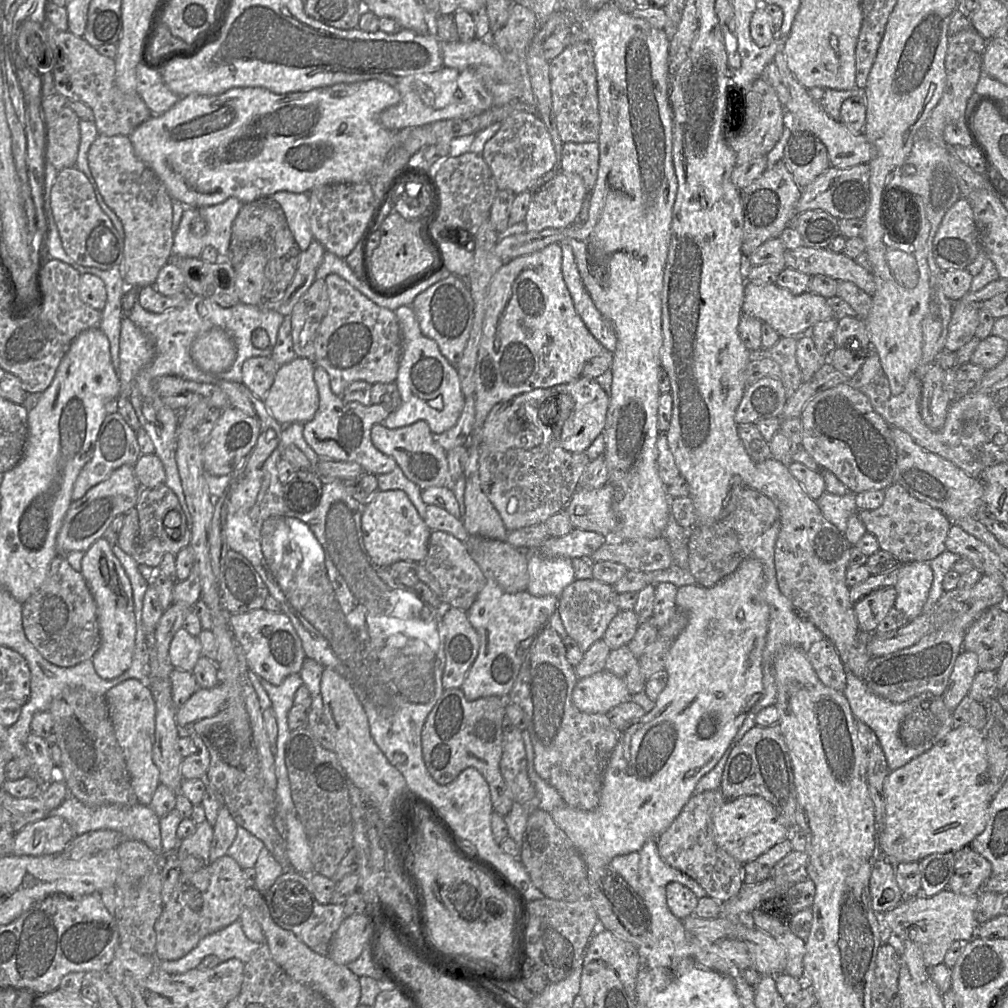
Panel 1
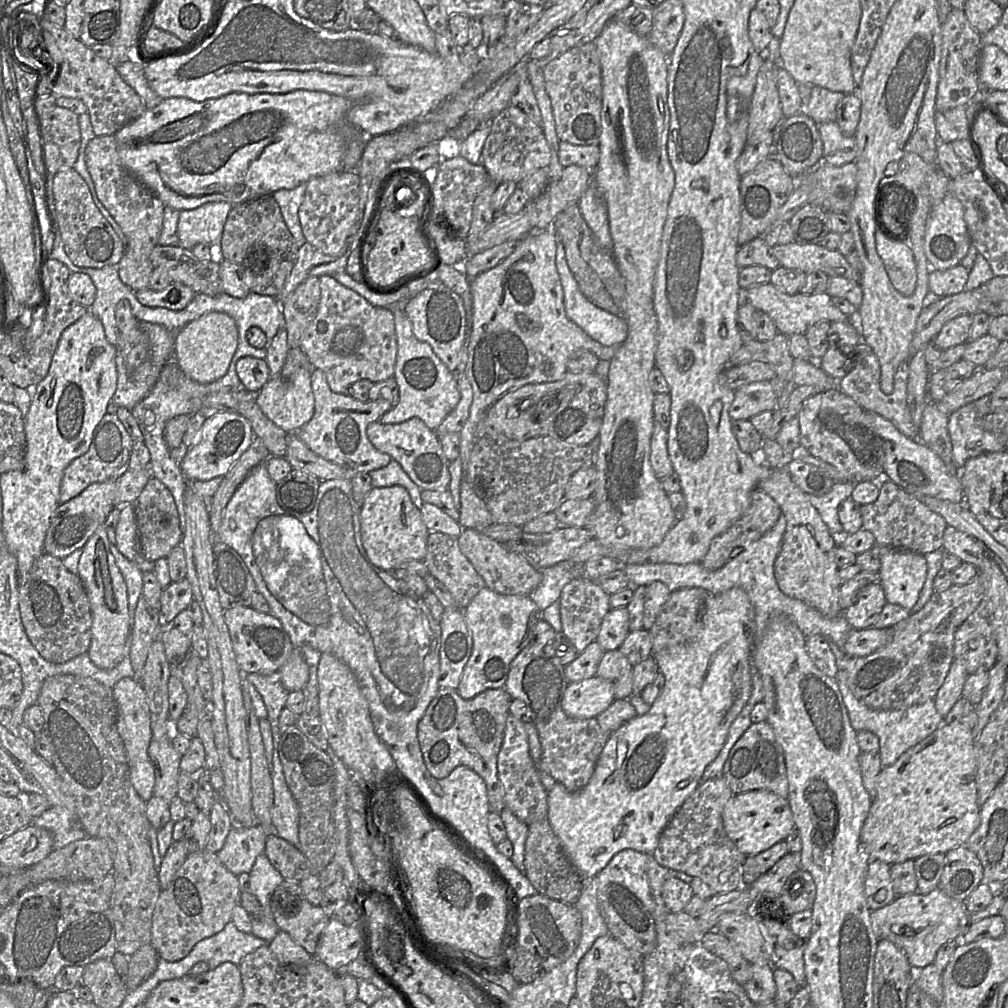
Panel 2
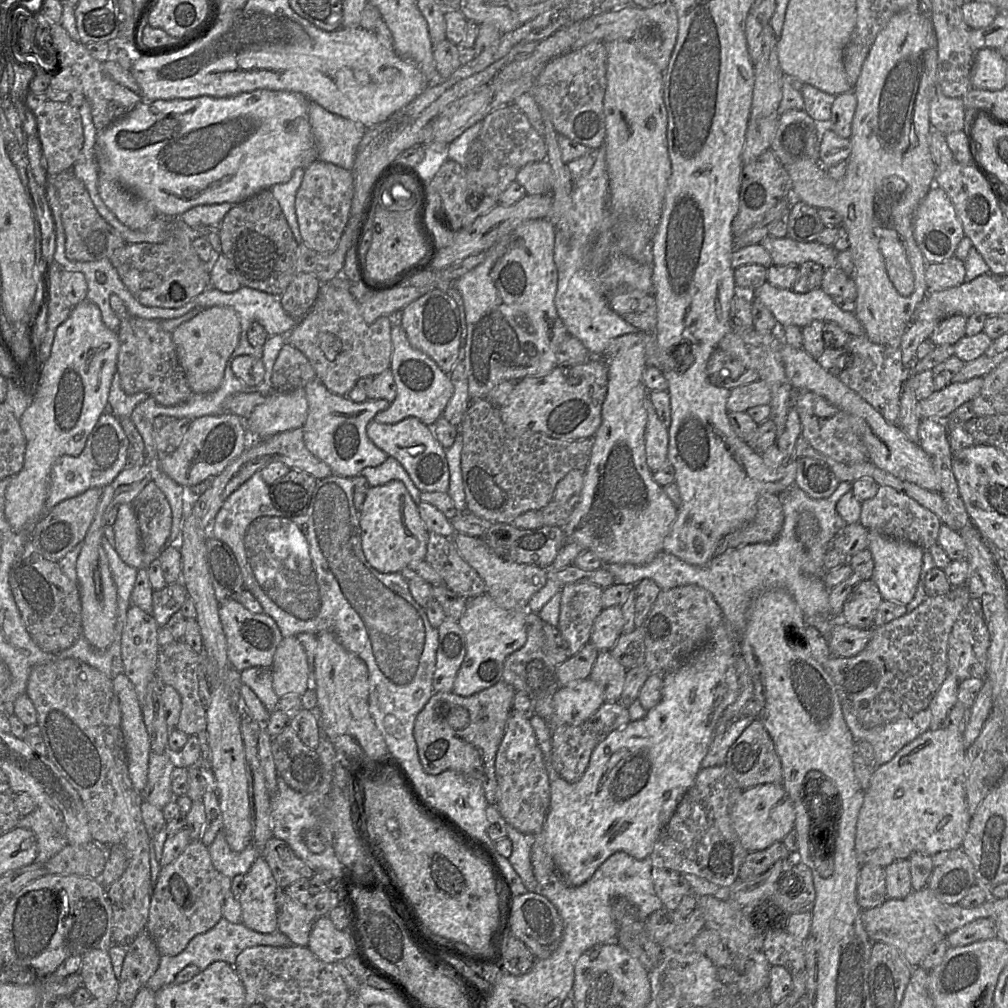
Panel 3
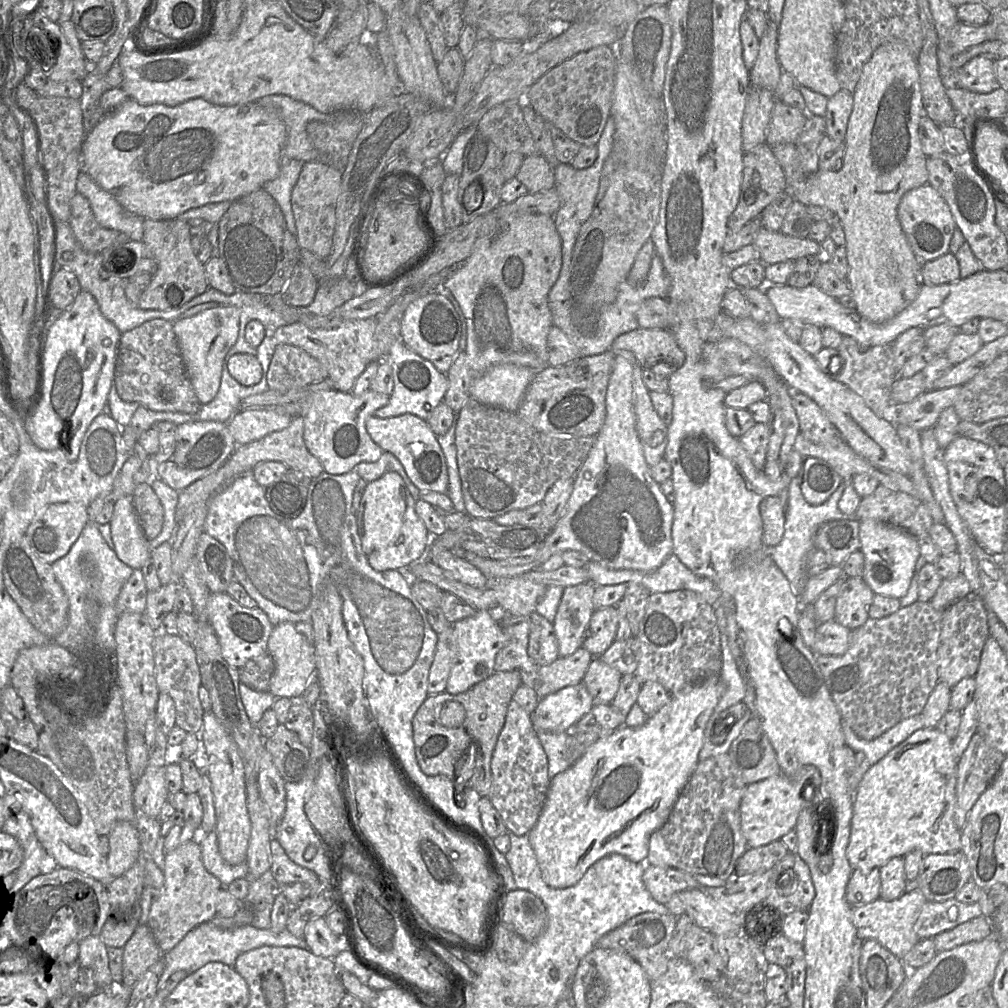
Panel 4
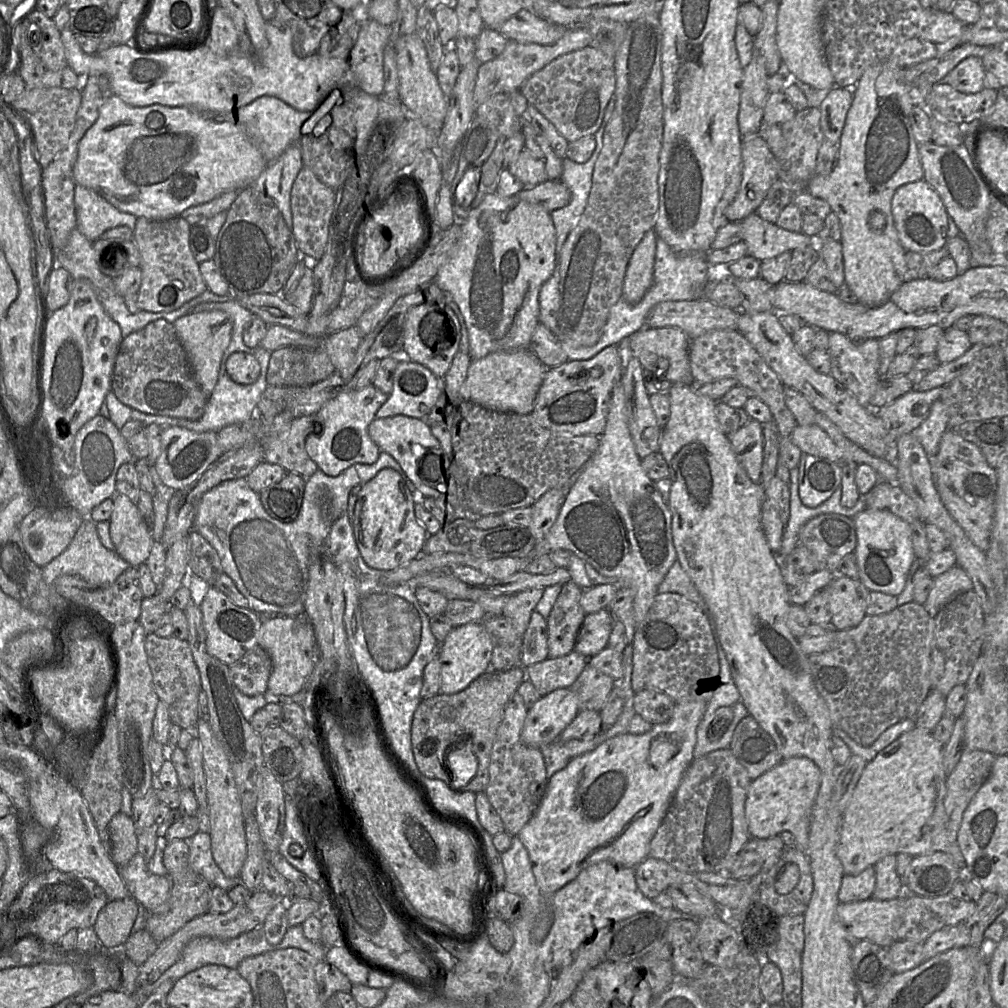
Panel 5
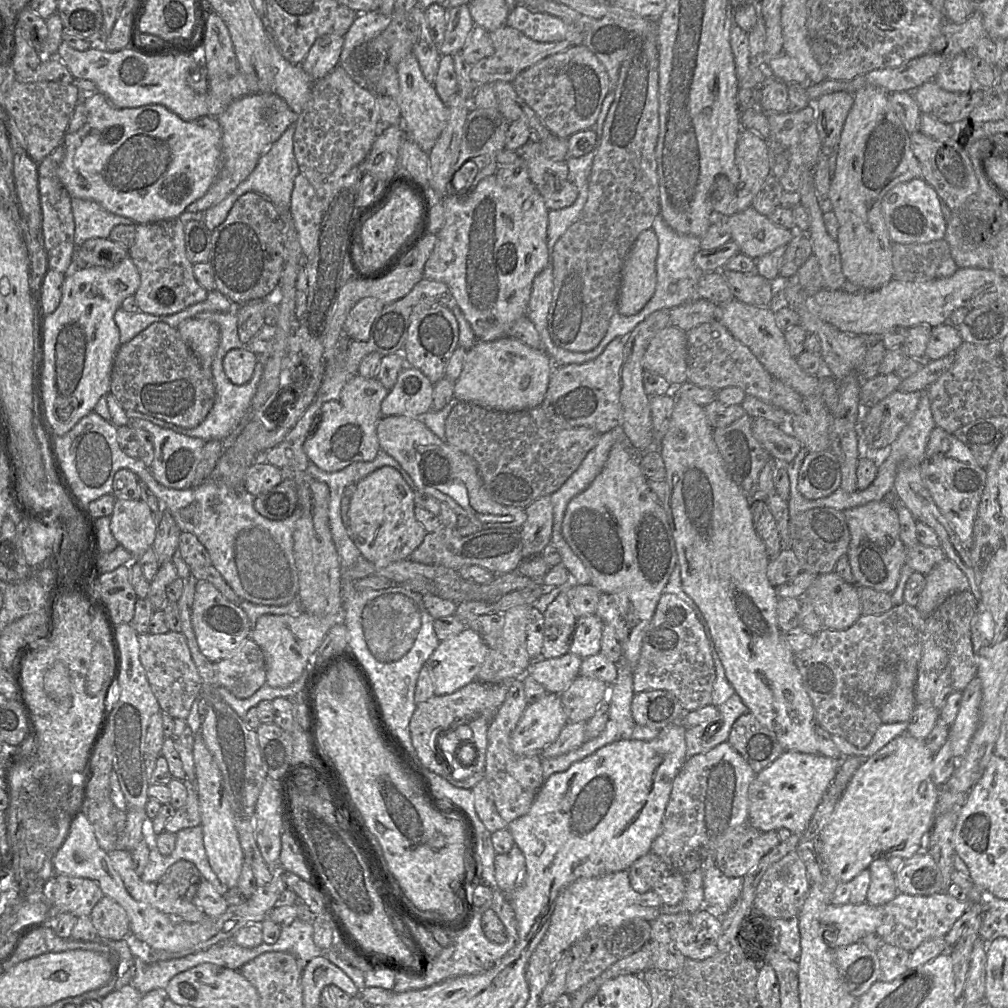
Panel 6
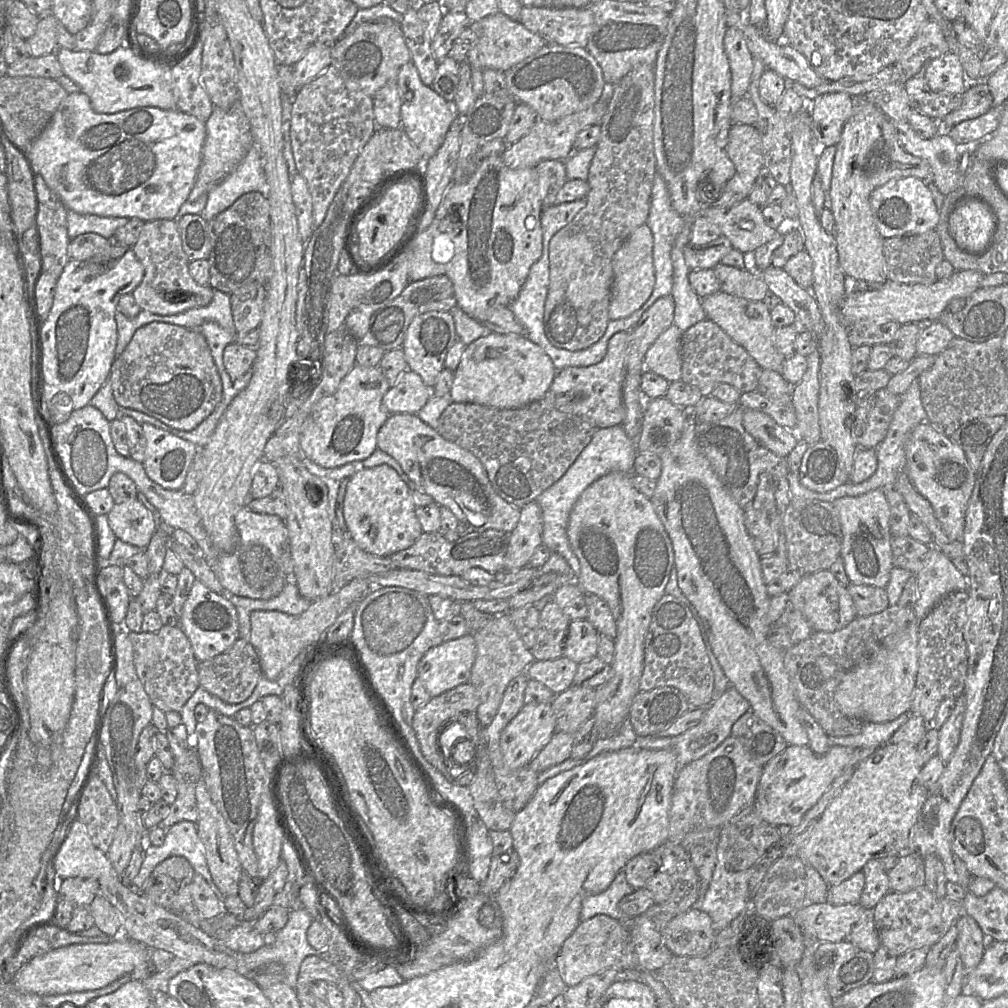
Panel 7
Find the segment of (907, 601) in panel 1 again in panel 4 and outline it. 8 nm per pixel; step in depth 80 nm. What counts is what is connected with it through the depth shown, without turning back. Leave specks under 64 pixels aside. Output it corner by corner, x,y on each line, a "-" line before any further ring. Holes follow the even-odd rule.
866,519
859,523
860,549
864,555
862,579
874,594
901,599
909,589
915,565
920,557
917,538
893,525

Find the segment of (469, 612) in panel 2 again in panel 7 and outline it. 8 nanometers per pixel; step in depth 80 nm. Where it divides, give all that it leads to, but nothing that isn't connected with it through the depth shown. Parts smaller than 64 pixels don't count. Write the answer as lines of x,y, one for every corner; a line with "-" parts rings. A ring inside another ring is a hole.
472,633
430,648
418,663
420,678
431,697
468,683
476,657

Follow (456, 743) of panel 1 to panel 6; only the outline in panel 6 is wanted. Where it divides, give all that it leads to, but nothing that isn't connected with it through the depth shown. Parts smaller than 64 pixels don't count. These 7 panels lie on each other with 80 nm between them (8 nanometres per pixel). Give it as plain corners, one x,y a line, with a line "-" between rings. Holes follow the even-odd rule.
478,680
472,681
471,683
467,684
466,686
460,688
459,690
455,691
452,694
447,694
447,695
443,695
443,696
437,696
434,695
432,696
430,699
421,702
419,704
416,705
416,709
411,717
410,720
410,724
409,724
409,729
410,729
410,734
411,734
411,740
412,740
412,744
413,747
416,751
418,760
420,762
420,764
422,765
422,767
426,768
429,771
432,771
436,774
438,774
439,776
443,777
444,779
446,779
451,785
458,787
458,788
463,788
463,789
472,789
478,782
480,782
483,778
485,778
485,764
486,764
486,752
487,752
487,746
488,746
488,739
487,739
487,732
488,732
488,728
489,725
492,721
492,719
494,718
496,712
498,711
498,709
500,708
500,706
503,704
503,702
506,699
507,693
508,693
508,689
509,689
509,683
485,683
485,682
480,682
-
458,723
462,723
462,724
466,724
470,730
470,734
471,734
471,740
467,741
465,743
471,743
472,742
472,751
476,752
476,760
475,763
473,763
471,766
469,766
465,772
463,772
463,774
461,775
461,777
463,777
463,779
455,779
454,777
452,777
451,773
454,771
456,772
457,769
454,770
449,770
448,765
446,765
444,759
441,757
442,755
440,754
440,750
437,750
437,738
439,736
439,733
443,730
446,730
450,727
452,727
455,724

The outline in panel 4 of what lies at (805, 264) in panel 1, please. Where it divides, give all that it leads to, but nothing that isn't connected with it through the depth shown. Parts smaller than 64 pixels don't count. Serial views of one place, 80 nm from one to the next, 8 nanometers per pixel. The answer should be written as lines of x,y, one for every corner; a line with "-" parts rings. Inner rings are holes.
761,227
753,245
759,250
764,265
795,261
808,255
822,255
822,247
810,238
796,238
781,231

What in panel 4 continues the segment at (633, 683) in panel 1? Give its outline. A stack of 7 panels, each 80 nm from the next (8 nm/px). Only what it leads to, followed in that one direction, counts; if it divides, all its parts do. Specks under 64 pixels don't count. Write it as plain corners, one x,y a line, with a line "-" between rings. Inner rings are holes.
600,657
593,658
582,683
592,696
594,706
611,704
619,689
622,676

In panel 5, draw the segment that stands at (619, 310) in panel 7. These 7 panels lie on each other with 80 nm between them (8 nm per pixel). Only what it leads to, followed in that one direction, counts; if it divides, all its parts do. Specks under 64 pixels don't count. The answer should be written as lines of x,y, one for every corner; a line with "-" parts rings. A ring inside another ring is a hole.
651,229
635,248
625,274
622,297
632,305
639,303
653,284
656,249
657,234

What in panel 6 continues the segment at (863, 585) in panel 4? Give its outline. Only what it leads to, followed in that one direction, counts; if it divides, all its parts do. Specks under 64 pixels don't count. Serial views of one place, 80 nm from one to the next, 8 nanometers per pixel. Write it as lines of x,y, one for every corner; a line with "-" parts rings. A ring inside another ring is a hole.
835,572
817,575
800,600
811,603
825,629
845,630
862,615
858,586
847,583

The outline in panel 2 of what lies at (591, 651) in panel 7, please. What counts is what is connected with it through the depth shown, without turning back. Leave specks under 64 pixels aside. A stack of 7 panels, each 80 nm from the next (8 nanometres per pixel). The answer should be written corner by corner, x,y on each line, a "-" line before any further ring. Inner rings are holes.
614,608
603,618
595,641
604,651
618,650
629,633
629,614
627,609

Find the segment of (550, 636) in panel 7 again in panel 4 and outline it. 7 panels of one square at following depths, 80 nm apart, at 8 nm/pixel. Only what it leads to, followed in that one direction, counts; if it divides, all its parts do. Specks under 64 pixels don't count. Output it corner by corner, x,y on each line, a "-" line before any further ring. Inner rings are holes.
590,582
564,587
553,627
559,656
572,655
582,646
595,609
593,595
596,585

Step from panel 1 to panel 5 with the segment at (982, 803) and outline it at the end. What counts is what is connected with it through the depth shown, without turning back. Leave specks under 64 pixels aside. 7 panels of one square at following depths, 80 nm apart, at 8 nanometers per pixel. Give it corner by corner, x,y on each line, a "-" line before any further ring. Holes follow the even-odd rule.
914,728
900,735
891,744
867,762
860,779
842,813
840,840
836,849
845,875
857,875
868,867
873,867
888,855
905,853
920,856
932,852
943,852
952,857
957,866
966,871
965,859
957,838
952,838
946,829
944,799
947,774
943,768
943,746
932,733

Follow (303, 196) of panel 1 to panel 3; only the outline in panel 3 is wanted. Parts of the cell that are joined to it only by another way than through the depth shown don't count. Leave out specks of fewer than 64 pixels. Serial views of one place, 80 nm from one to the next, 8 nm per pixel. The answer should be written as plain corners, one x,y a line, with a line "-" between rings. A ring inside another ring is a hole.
297,168
289,181
275,184
270,188
270,191
278,201
288,226
298,244
303,243
303,239
300,234
296,215
295,199
304,177
304,171
303,168

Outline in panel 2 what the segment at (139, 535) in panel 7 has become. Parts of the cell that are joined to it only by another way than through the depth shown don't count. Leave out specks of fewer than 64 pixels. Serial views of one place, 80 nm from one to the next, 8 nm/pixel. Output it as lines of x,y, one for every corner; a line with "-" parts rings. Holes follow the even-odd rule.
133,504
117,506
120,508
119,522
115,528
116,547
122,555
132,562
142,558
139,555
139,535

